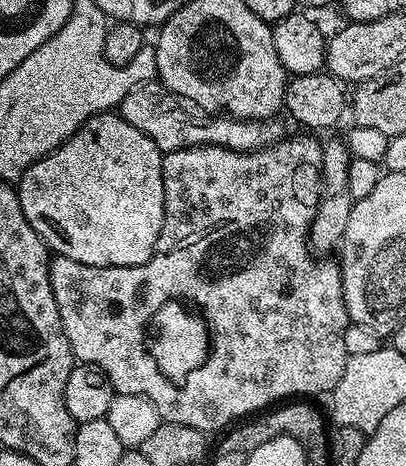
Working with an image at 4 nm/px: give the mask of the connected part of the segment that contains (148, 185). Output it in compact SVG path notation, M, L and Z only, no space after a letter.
M104 113L94 115L84 121L70 137L55 151L50 151L45 157L41 157L23 176L17 181L19 204L33 229L39 234L44 243L55 255L64 255L73 261L81 261L81 265L93 265L94 267L136 267L145 265L149 257L153 257L153 249L157 245L157 237L161 233L161 225L165 217L165 185L163 184L163 156L157 145L141 129L129 125L117 113Z

